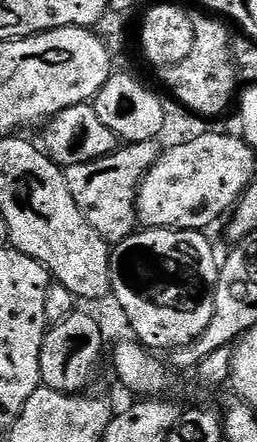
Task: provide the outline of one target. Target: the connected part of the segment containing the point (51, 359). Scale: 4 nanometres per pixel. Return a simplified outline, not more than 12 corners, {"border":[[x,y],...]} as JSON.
{"border":[[74,310],[45,333],[42,385],[81,394],[105,348],[100,322]]}

